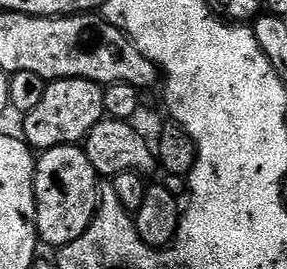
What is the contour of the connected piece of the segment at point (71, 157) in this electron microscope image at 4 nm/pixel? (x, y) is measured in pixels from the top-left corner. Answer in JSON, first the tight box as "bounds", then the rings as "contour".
{"bounds":[33,145,99,248],"contour":[[[80,145],[56,146],[36,159],[33,191],[37,201],[37,236],[54,248],[79,240],[99,212],[99,175]]]}

